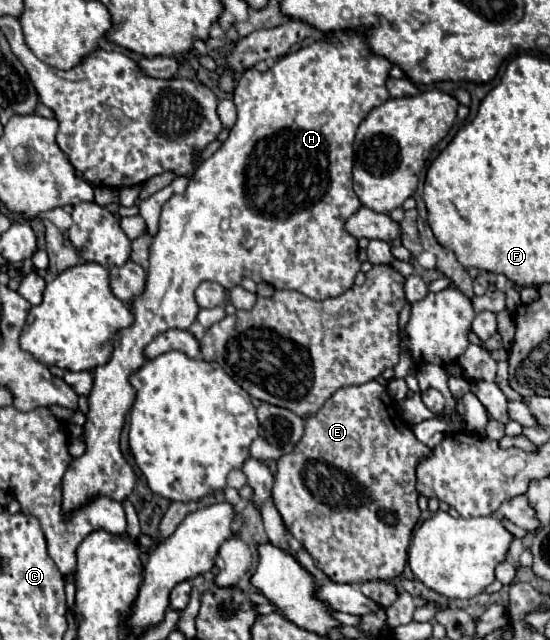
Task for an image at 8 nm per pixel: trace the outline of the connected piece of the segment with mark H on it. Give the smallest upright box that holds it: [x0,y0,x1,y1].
[62,34,390,512]

